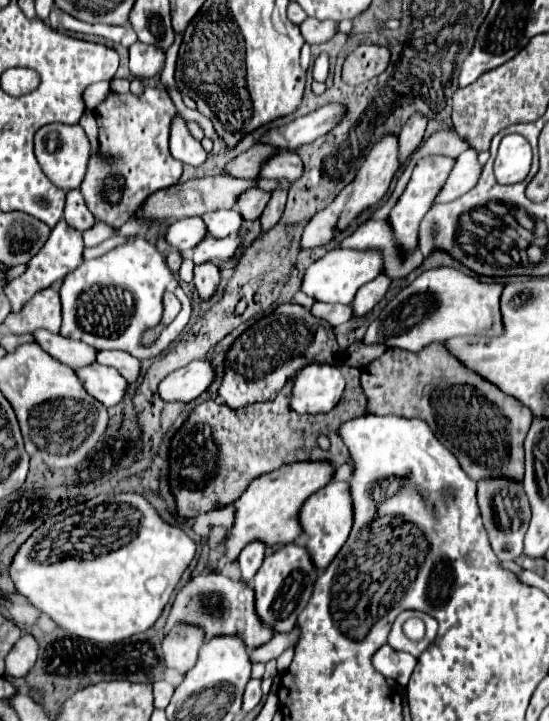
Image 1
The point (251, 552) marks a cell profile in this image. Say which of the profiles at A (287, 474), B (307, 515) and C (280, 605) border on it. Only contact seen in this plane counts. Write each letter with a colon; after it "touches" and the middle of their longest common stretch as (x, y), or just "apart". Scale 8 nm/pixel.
A: touches (253, 541)
B: apart
C: touches (258, 569)

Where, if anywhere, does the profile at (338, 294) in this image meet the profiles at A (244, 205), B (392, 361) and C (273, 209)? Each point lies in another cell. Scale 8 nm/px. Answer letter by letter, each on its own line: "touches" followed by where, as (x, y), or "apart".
A: apart
B: apart
C: apart

